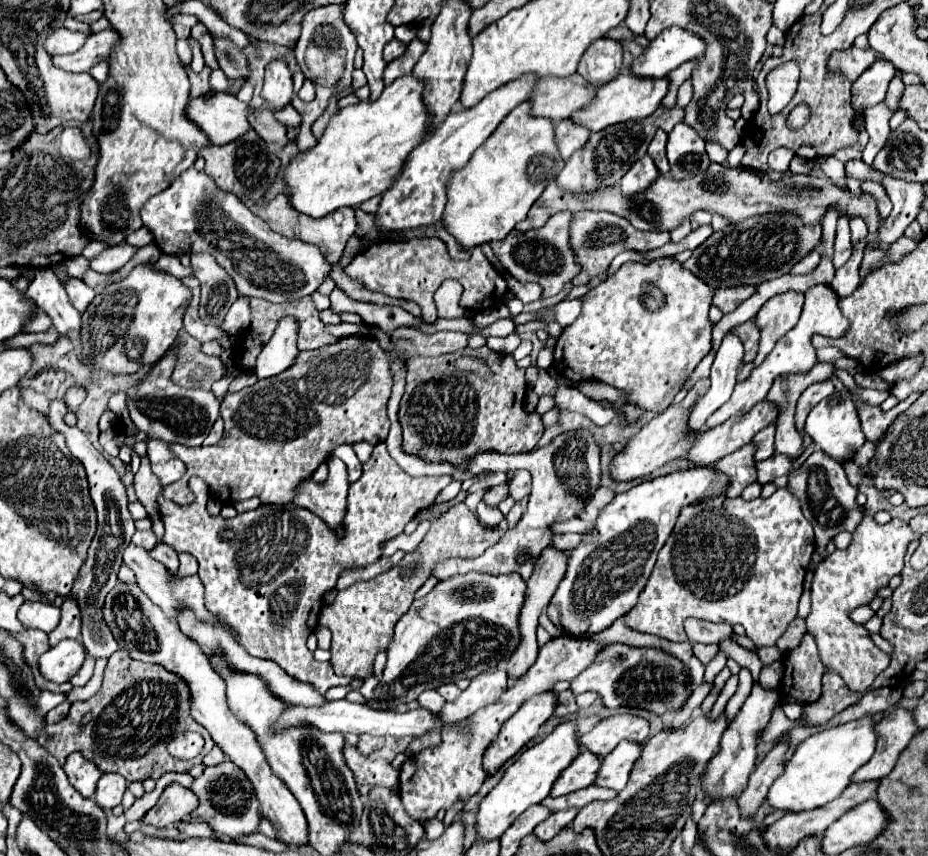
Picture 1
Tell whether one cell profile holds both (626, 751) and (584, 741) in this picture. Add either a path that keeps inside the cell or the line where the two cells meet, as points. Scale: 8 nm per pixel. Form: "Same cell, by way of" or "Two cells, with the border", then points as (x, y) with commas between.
Two cells, with the border (602, 759), (605, 756), (607, 756), (609, 752), (612, 752), (617, 747), (617, 744), (620, 744), (622, 741), (635, 741), (636, 743), (642, 745)

